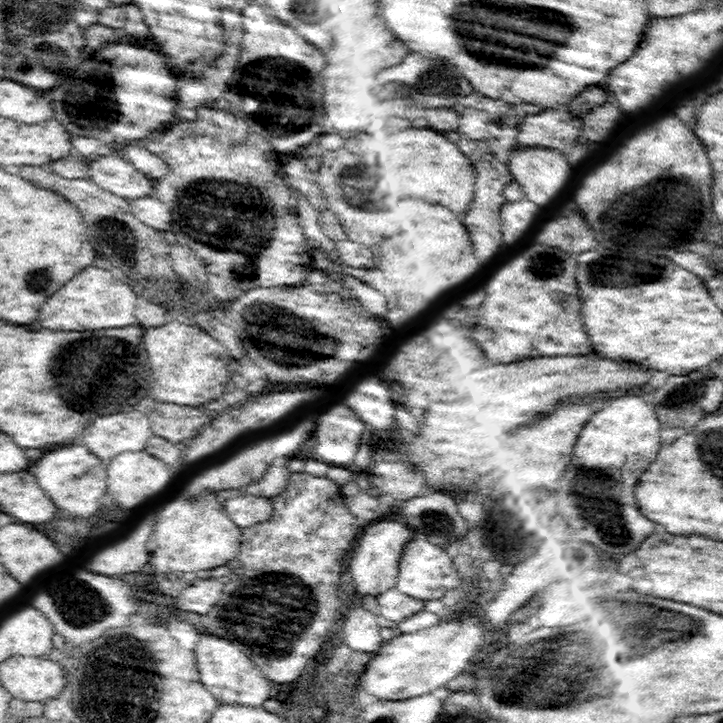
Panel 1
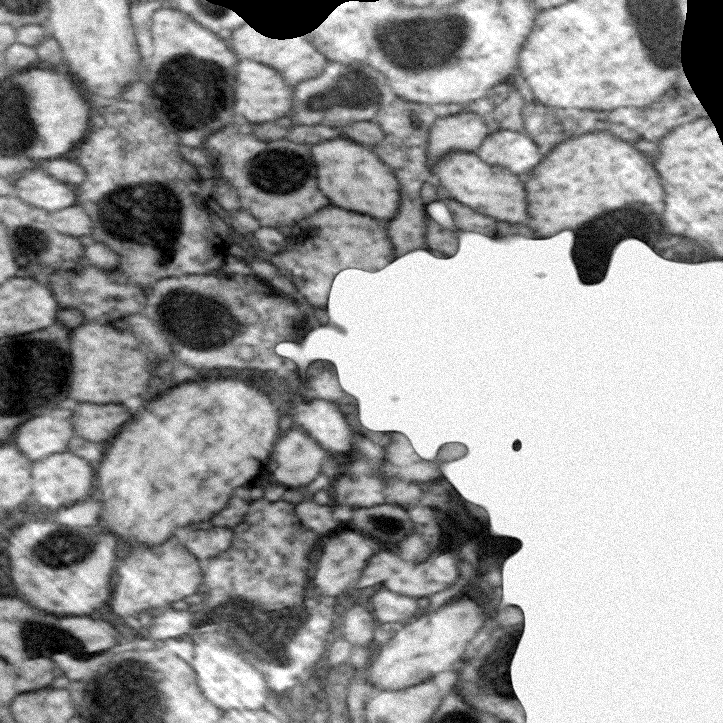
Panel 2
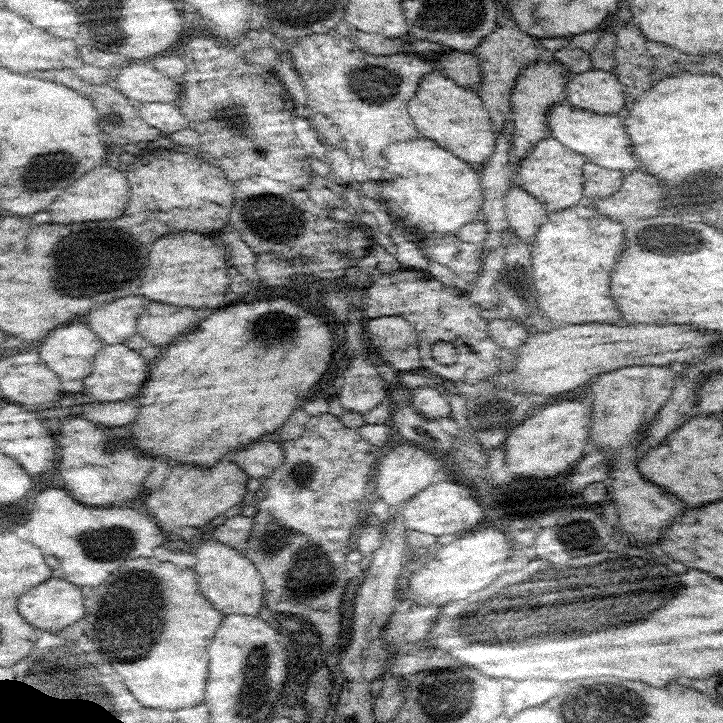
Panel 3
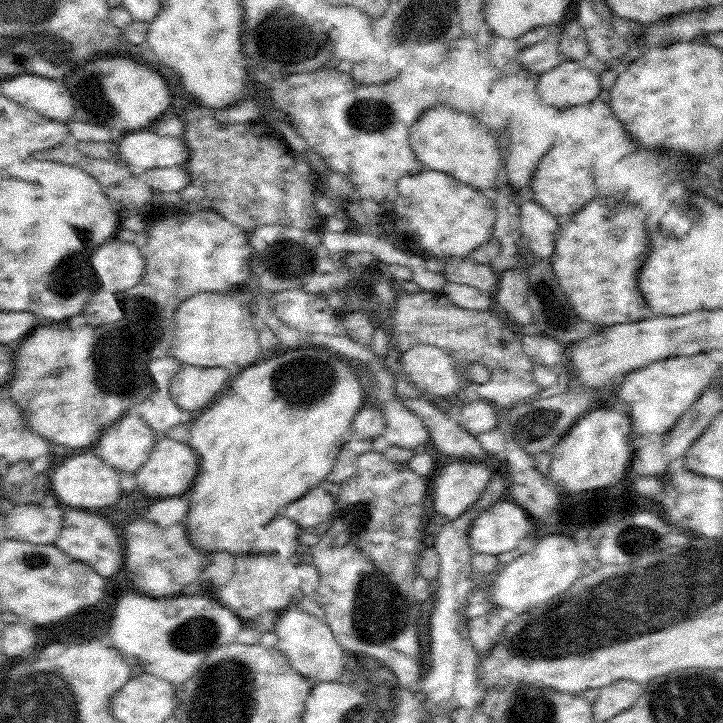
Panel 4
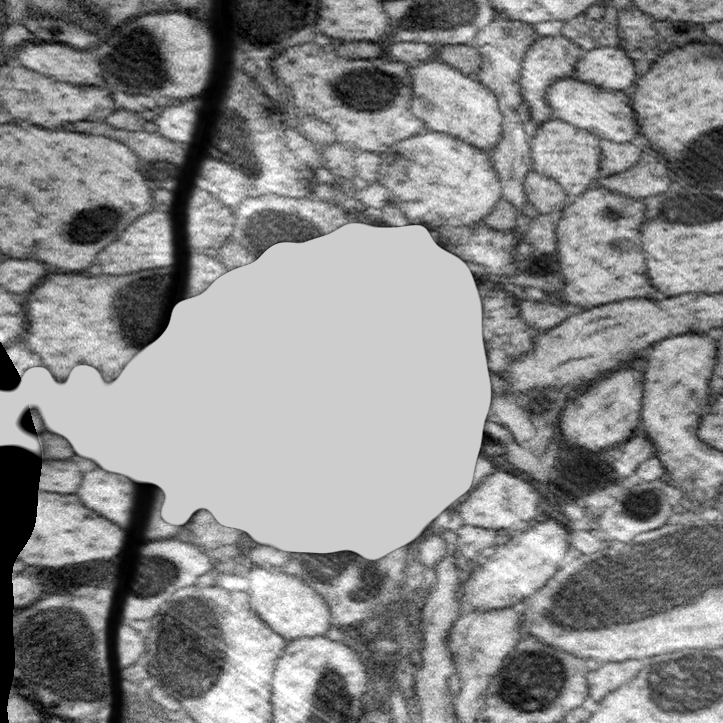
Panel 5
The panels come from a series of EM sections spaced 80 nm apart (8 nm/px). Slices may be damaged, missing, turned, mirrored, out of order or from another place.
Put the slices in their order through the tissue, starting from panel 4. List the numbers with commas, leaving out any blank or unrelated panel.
4, 3, 5, 2, 1

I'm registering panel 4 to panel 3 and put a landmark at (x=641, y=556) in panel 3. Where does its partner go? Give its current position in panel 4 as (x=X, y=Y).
(x=703, y=545)

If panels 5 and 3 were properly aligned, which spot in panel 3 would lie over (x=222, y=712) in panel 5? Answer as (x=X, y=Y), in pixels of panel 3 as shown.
(x=152, y=686)

